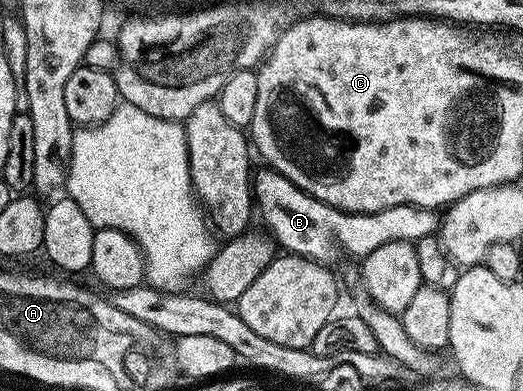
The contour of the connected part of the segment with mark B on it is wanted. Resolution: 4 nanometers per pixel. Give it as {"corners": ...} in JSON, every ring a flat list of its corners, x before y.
{"corners":[[263,167,260,173,258,170,254,174,253,201,258,216,260,213,267,224,266,232,280,250,295,253,298,257,308,257,326,266,338,259,339,245,349,256,362,259,369,255,369,251,377,251,377,247,385,247,394,241,414,243,432,236,437,229,437,213,434,209,398,205,385,207,376,213,345,213,309,196,288,177,270,167]]}

